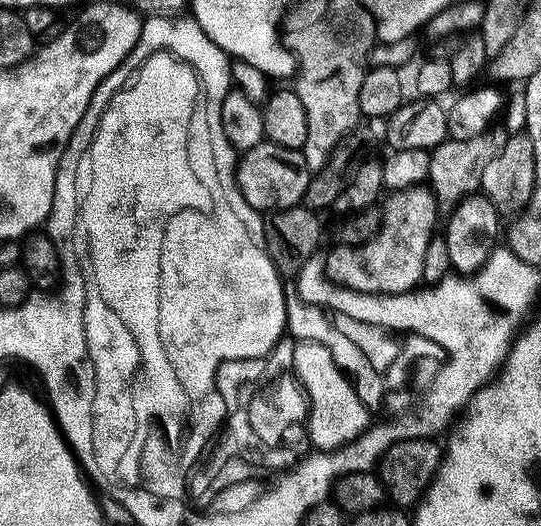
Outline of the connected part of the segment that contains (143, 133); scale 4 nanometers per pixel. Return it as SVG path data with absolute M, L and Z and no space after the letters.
M155 53L150 57L150 59L144 61L140 64L139 69L136 70L134 76L128 83L124 86L124 88L117 91L116 94L113 95L113 97L110 99L110 105L107 109L107 112L104 114L104 121L103 125L100 127L100 134L96 138L96 145L93 145L93 150L90 152L89 155L86 157L82 157L78 161L78 171L77 171L77 195L78 199L80 200L80 207L79 207L79 228L82 230L82 235L84 231L84 237L86 240L88 240L88 259L86 255L86 261L89 265L92 264L92 271L90 267L90 281L91 284L94 286L96 284L96 289L100 294L98 295L99 300L101 302L103 301L111 301L112 306L115 306L115 311L119 311L120 314L122 314L124 321L128 321L130 326L133 326L134 331L137 331L138 335L140 337L145 338L145 344L150 347L156 347L159 346L160 343L160 336L158 335L158 299L160 298L160 268L162 267L162 254L160 253L160 240L162 240L163 236L163 224L166 223L168 214L172 213L172 210L183 208L186 205L191 205L192 208L198 208L198 209L210 209L211 208L211 198L208 197L207 190L203 188L203 186L196 184L196 179L192 177L192 172L190 169L188 169L188 162L185 161L185 146L186 146L186 139L188 138L188 119L191 116L191 112L194 108L192 104L192 98L194 96L200 95L200 80L196 77L196 72L193 71L192 67L185 63L184 61L178 60L174 54L172 53Z

